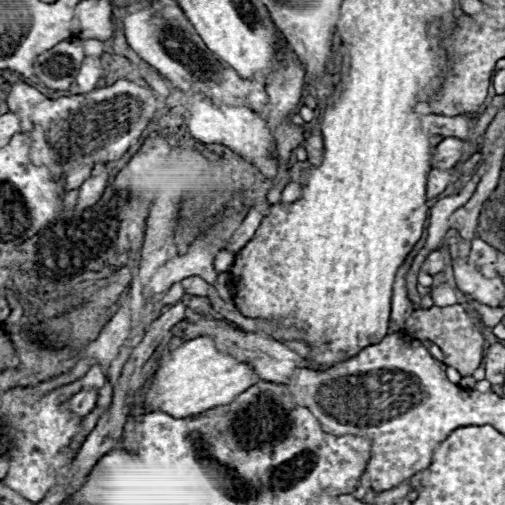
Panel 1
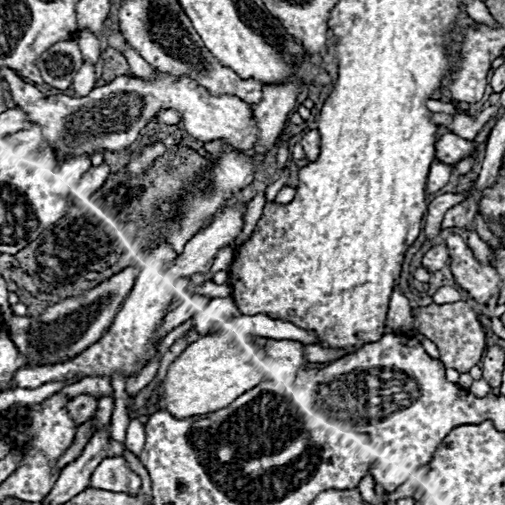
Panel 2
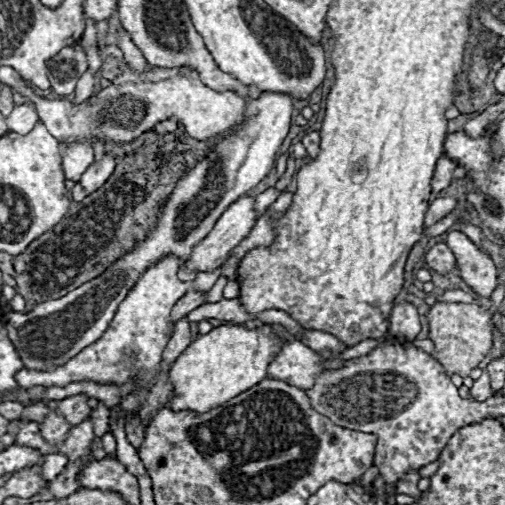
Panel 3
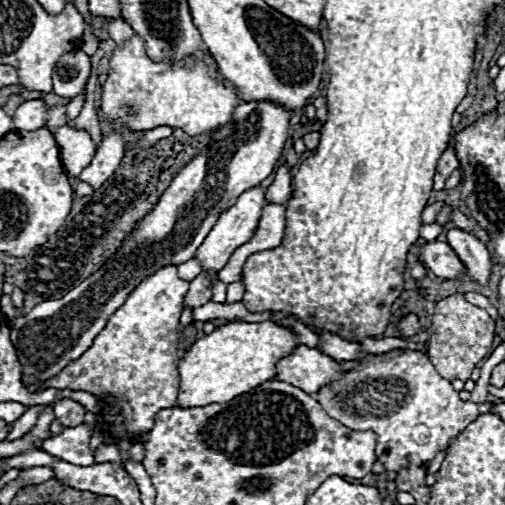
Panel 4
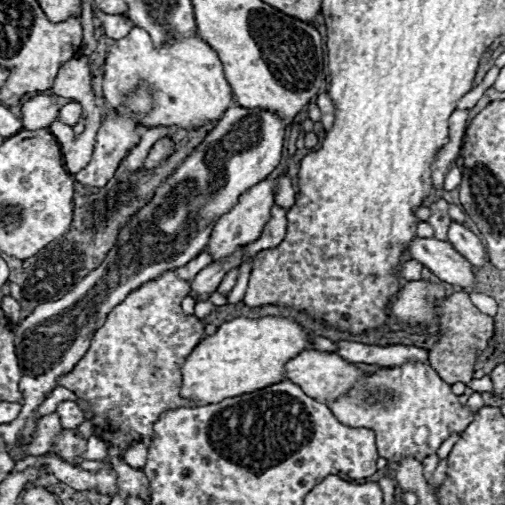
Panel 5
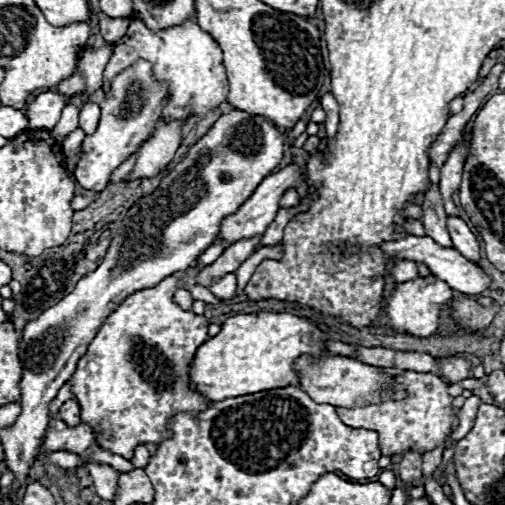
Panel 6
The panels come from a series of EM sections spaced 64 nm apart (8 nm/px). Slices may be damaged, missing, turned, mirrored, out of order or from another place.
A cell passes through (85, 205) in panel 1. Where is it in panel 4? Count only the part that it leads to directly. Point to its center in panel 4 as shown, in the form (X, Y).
(109, 157)

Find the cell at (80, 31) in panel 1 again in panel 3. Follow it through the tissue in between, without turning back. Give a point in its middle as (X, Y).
(99, 5)

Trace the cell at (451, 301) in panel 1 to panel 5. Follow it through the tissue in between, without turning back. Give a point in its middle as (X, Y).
(487, 305)

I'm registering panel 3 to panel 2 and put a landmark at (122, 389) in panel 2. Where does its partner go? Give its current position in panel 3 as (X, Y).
(120, 387)

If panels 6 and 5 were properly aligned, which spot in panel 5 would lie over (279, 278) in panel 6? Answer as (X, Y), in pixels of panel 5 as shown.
(279, 278)

